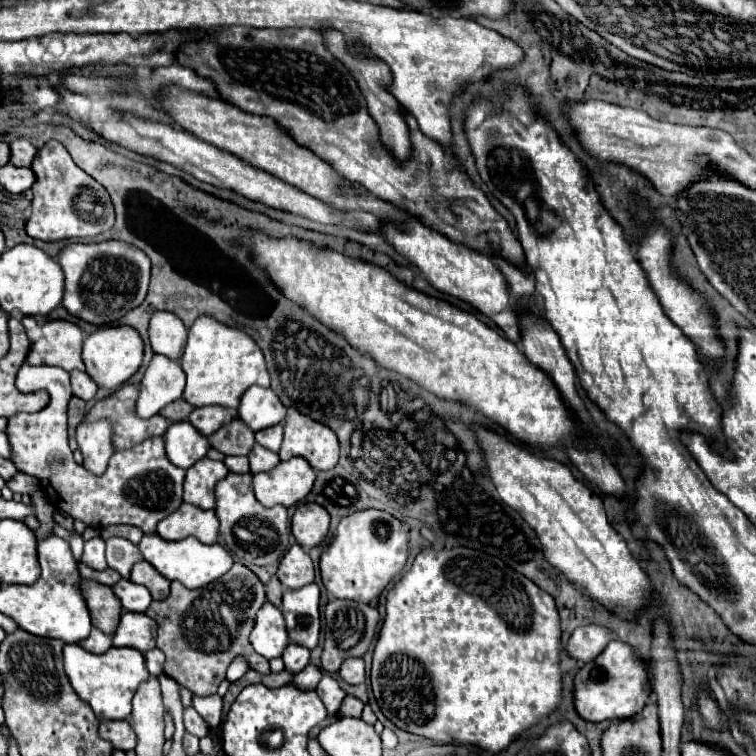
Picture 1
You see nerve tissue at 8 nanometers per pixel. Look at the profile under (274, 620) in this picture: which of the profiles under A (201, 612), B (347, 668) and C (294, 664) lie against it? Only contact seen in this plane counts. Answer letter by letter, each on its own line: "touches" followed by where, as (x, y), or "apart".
A: touches (250, 633)
B: apart
C: touches (284, 649)

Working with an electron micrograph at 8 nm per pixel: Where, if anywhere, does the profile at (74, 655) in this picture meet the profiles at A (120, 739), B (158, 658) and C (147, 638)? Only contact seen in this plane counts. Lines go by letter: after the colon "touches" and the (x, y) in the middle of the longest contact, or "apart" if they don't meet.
A: touches (114, 719)
B: touches (146, 665)
C: touches (129, 647)

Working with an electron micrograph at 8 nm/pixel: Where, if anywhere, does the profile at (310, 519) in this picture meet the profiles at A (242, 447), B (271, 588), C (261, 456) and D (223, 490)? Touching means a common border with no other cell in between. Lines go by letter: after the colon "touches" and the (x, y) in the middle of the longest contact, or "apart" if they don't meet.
A: apart
B: apart
C: apart
D: touches (289, 530)

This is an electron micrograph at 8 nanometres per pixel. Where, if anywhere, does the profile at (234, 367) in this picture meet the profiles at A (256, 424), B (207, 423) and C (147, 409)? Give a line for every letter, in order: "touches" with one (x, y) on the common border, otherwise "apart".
A: touches (248, 389)
B: touches (216, 405)
C: touches (185, 378)

